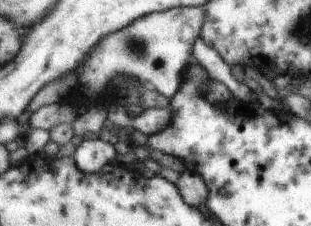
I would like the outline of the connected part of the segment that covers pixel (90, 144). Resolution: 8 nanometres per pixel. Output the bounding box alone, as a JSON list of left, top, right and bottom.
[72,138,114,175]

